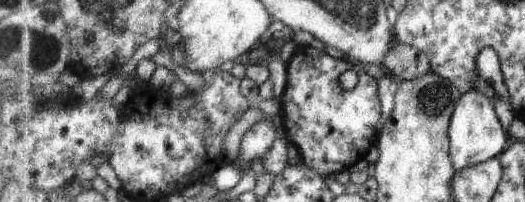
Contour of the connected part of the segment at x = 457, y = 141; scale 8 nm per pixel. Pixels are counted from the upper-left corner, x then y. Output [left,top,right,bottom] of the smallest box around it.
[450,89,509,171]

